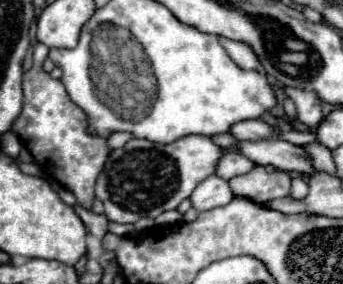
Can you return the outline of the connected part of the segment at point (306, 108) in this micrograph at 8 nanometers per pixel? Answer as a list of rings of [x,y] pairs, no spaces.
[[[288,88],[286,94],[294,100],[298,120],[302,124],[306,124],[308,128],[316,128],[322,122],[322,106],[320,106],[322,102],[316,94],[308,90],[296,90],[296,88]]]

